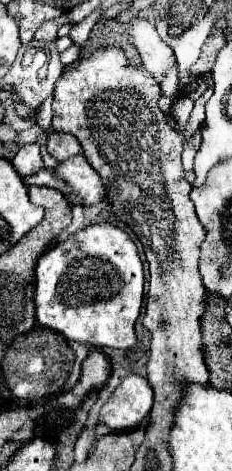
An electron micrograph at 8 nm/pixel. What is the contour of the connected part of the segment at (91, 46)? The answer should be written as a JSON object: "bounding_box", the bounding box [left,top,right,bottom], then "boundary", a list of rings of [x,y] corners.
{"bounding_box":[80,18,142,66],"boundary":[[[116,18],[104,20],[102,24],[98,24],[98,26],[92,28],[88,40],[80,48],[80,58],[88,58],[88,54],[94,54],[96,50],[100,50],[104,46],[120,46],[120,50],[126,52],[126,58],[128,58],[130,64],[142,66],[138,50],[128,40],[128,26],[122,24],[122,22],[118,22]]]}

